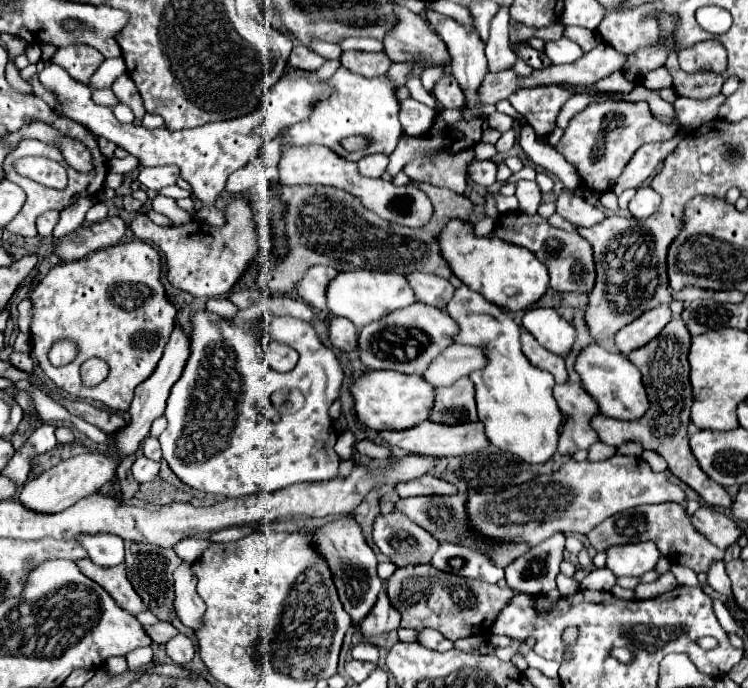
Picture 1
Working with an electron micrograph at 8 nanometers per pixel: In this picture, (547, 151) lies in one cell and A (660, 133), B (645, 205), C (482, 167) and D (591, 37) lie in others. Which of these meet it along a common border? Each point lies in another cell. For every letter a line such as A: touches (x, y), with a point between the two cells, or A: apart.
A: touches (570, 164)
B: apart
C: apart
D: apart

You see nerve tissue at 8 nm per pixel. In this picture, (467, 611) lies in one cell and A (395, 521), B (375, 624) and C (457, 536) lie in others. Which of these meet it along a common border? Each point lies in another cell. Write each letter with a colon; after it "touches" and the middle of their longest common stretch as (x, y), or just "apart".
A: touches (413, 564)
B: touches (393, 606)
C: apart

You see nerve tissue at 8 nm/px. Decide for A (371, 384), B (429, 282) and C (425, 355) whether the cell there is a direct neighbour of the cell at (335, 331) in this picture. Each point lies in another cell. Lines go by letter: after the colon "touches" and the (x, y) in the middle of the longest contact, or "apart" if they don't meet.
A: apart
B: apart
C: touches (356, 340)

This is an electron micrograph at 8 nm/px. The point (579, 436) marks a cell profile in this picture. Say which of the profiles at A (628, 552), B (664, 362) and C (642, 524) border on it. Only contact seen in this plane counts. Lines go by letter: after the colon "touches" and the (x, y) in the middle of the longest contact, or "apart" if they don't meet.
A: apart
B: touches (591, 426)
C: apart

